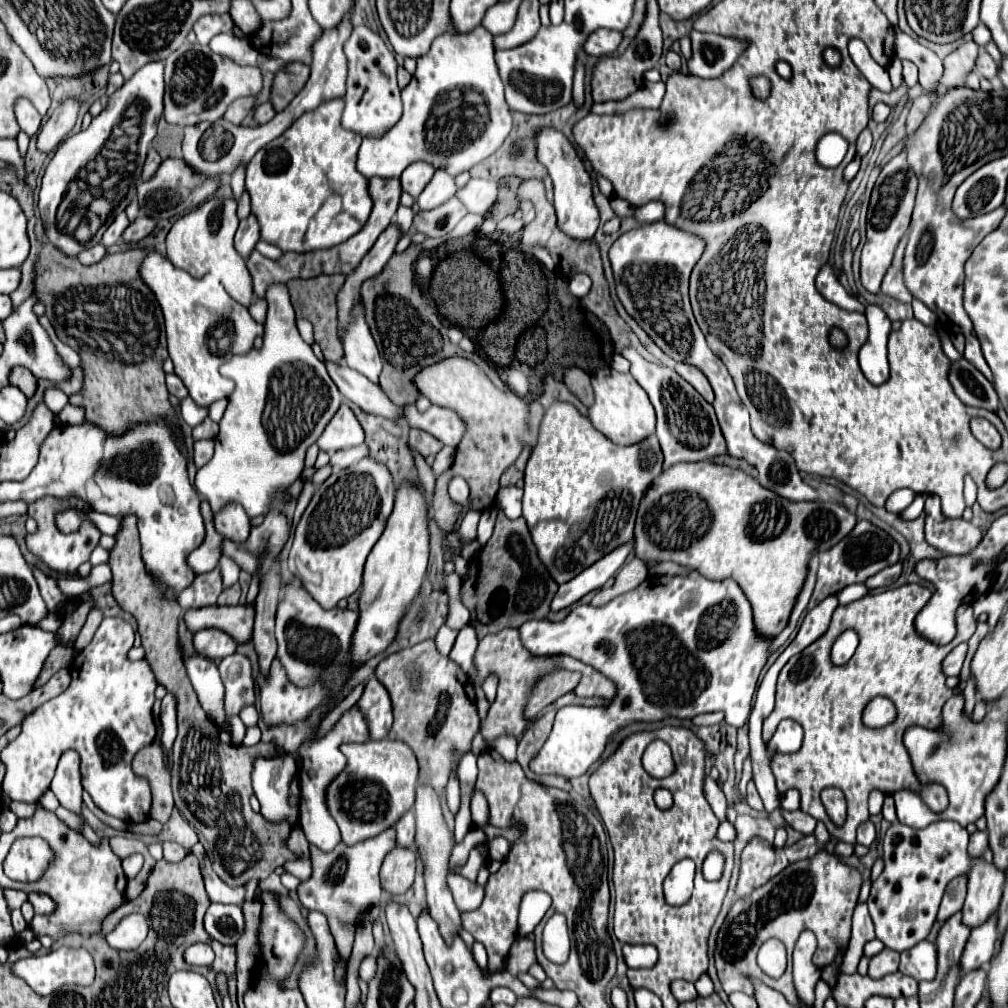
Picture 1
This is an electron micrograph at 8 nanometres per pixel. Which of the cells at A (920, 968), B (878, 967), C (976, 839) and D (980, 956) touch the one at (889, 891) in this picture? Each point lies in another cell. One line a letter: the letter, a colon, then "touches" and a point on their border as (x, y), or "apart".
A: touches (913, 946)
B: touches (892, 949)
C: touches (967, 852)
D: touches (984, 922)

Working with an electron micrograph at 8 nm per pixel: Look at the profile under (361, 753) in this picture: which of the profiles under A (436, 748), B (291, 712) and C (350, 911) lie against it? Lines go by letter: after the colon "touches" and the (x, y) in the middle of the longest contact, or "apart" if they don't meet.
A: touches (417, 760)
B: apart
C: touches (367, 838)

